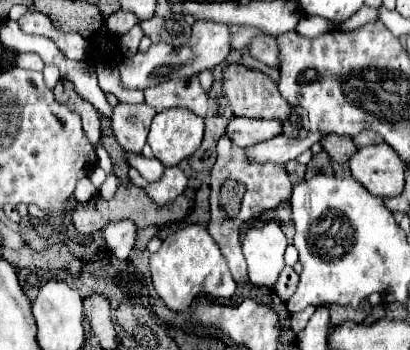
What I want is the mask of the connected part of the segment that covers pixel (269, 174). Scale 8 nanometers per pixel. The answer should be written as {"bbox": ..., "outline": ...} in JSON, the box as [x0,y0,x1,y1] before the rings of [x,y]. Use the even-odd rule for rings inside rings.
{"bbox":[209,135,291,229],"outline":[[[225,135],[219,139],[219,145],[217,145],[217,163],[211,171],[211,221],[209,223],[219,223],[221,229],[227,227],[229,223],[237,223],[241,225],[243,221],[249,221],[249,219],[255,219],[259,217],[259,213],[267,211],[267,209],[275,209],[281,201],[289,199],[291,195],[291,181],[289,177],[285,175],[285,167],[283,165],[275,165],[275,163],[255,163],[255,161],[249,161],[247,155],[245,155],[245,149],[241,147],[235,147],[233,141]],[[227,179],[235,179],[239,183],[245,185],[245,195],[243,195],[243,201],[241,201],[241,209],[237,213],[237,217],[227,217],[227,213],[223,211],[221,203],[219,203],[219,191],[223,187],[223,183]]]}

